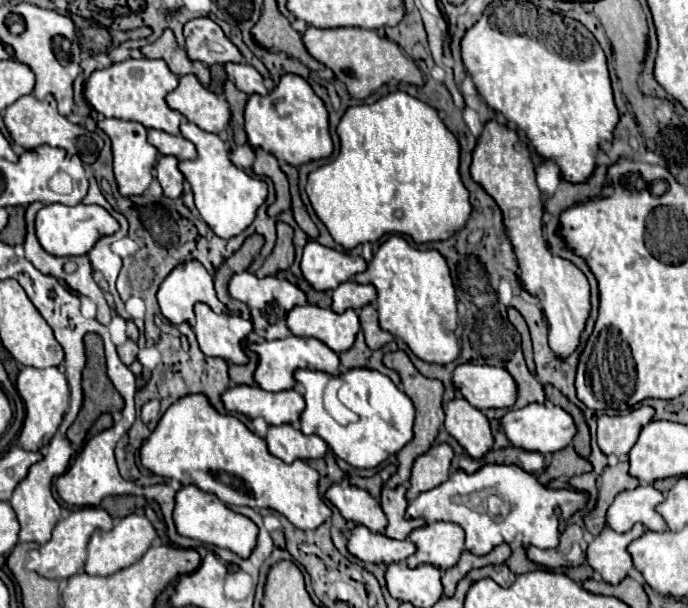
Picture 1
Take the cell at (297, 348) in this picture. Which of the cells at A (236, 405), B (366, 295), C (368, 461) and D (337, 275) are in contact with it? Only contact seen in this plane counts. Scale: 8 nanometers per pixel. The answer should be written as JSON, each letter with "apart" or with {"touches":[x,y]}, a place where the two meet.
{"A":{"touches":[274,391]},"B":"apart","C":{"touches":[312,369]},"D":"apart"}

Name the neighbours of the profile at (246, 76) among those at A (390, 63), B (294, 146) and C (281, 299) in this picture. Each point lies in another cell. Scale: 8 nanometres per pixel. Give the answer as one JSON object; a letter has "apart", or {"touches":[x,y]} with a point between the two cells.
{"A":"apart","B":{"touches":[259,94]},"C":"apart"}

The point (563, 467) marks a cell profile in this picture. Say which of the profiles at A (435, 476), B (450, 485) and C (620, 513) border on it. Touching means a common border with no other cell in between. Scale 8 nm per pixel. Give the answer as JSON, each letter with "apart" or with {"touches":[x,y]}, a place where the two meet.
{"A":"apart","B":{"touches":[539,480]},"C":"apart"}

